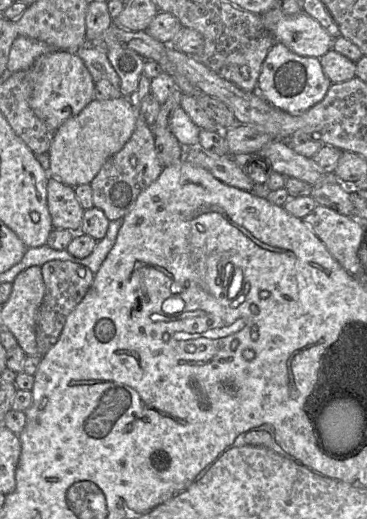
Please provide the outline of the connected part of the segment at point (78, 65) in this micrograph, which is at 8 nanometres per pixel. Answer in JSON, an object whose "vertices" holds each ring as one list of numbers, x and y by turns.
{"vertices":[[56,50,37,58,33,64,33,89,29,105,34,114,55,132,67,119,78,115,94,98,94,86,89,71,74,53]]}

